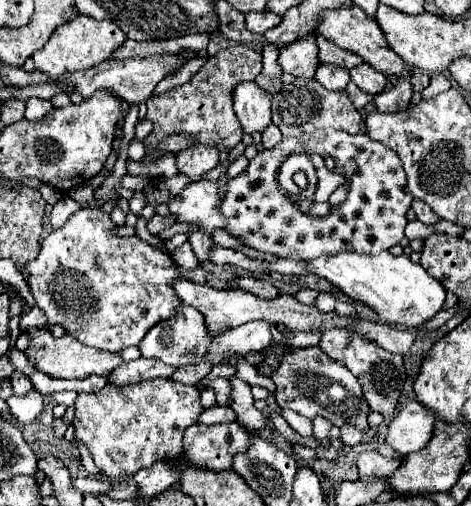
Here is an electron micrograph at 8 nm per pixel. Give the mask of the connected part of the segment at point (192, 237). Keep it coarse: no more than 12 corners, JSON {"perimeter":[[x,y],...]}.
{"perimeter":[[188,234],[188,242],[200,262],[210,260],[214,246],[210,236]]}

